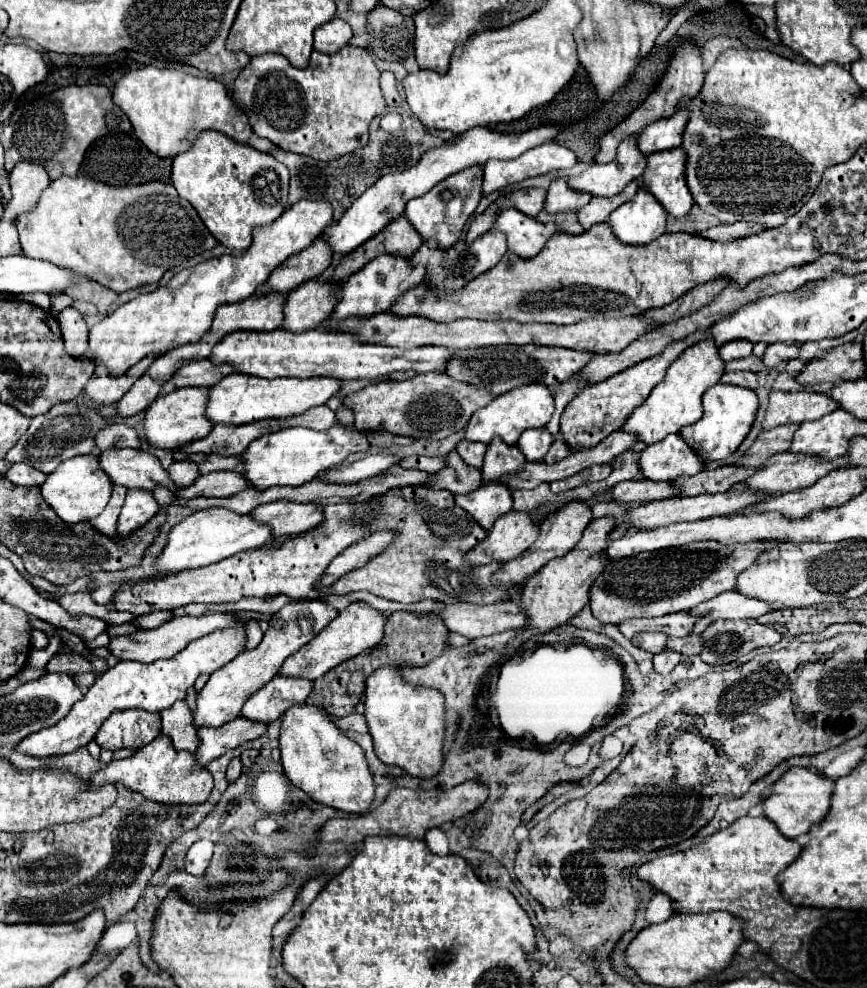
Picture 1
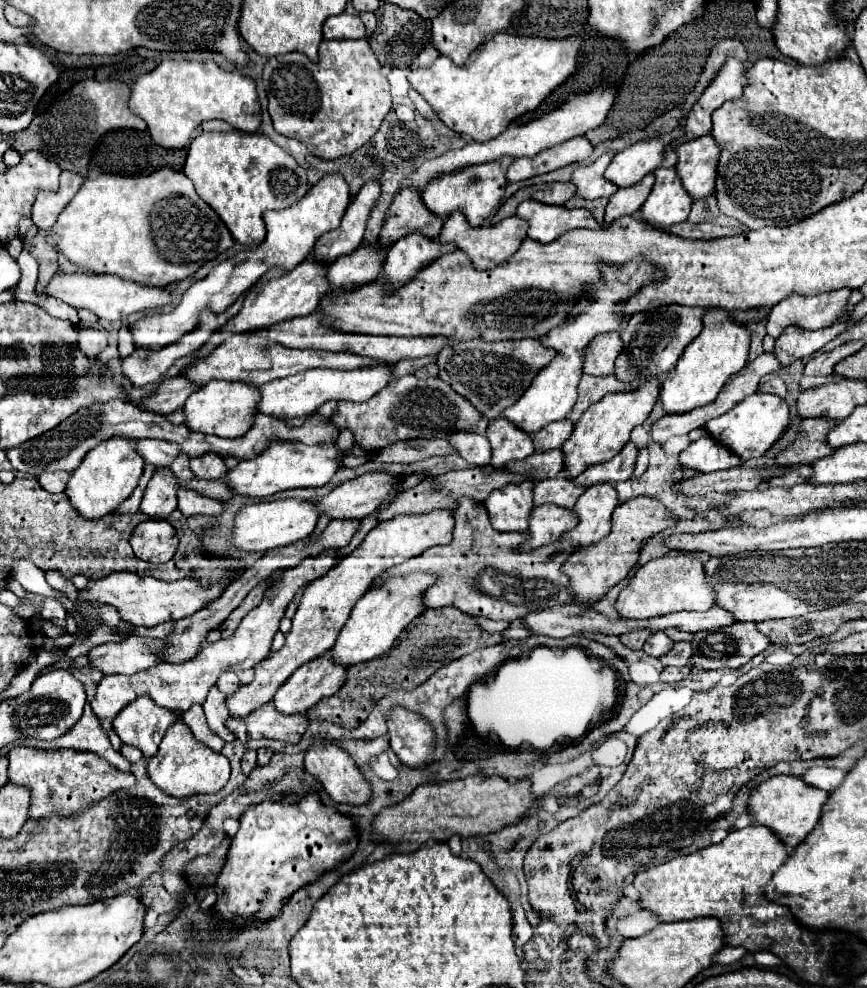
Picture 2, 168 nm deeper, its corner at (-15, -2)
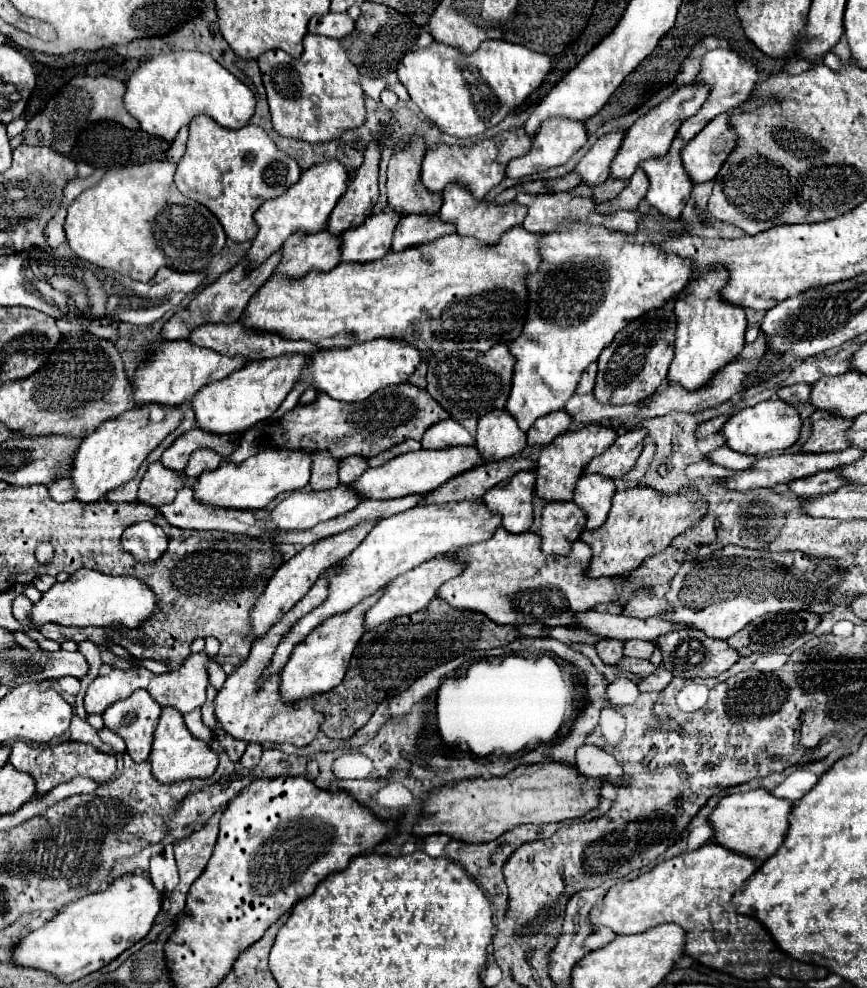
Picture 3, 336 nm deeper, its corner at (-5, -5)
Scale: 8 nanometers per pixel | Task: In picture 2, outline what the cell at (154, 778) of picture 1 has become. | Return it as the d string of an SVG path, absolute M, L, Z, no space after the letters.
M176 721L164 735L160 749L154 757L148 759L148 777L156 787L172 797L190 797L190 795L210 795L218 793L230 779L230 763L222 753L208 751L208 747L192 739L192 731L184 723Z

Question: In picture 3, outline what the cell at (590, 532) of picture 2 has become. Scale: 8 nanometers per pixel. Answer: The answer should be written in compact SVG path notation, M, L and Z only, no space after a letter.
M582 474L576 490L574 490L574 502L584 508L588 522L586 530L596 530L606 522L610 500L616 492L614 478L606 478L602 474Z

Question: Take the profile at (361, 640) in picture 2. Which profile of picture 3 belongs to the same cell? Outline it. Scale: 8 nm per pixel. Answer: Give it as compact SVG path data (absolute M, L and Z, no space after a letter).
M444 554L444 556L432 558L432 560L424 562L422 566L418 566L418 568L414 568L414 570L410 570L410 572L398 576L396 580L392 580L392 582L386 586L384 596L366 612L366 616L364 616L364 620L366 620L366 630L376 628L380 622L386 622L386 620L390 620L390 618L414 614L414 612L426 608L426 606L430 604L430 600L436 596L438 588L440 588L446 580L458 576L462 570L464 570L464 564L462 564L460 560L454 560L452 554L450 554L450 556Z

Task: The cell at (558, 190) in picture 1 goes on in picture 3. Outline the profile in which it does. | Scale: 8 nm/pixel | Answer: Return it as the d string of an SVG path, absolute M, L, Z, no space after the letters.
M616 130L596 140L596 144L586 152L586 156L576 166L576 172L582 176L582 182L594 186L602 184L610 176L610 164L618 154L624 136L626 136L624 130Z

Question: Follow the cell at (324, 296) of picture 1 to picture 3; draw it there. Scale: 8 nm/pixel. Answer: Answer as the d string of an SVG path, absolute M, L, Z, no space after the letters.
M392 208L370 214L360 226L342 234L342 262L370 262L390 252L392 234L402 214Z

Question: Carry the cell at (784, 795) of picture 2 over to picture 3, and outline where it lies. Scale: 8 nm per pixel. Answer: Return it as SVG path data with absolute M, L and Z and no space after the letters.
M748 790L748 792L736 792L730 796L724 796L718 806L708 816L710 826L714 828L714 840L716 844L736 852L744 854L752 860L764 862L768 860L784 842L786 830L788 830L788 814L792 810L792 800L776 798L768 790Z

